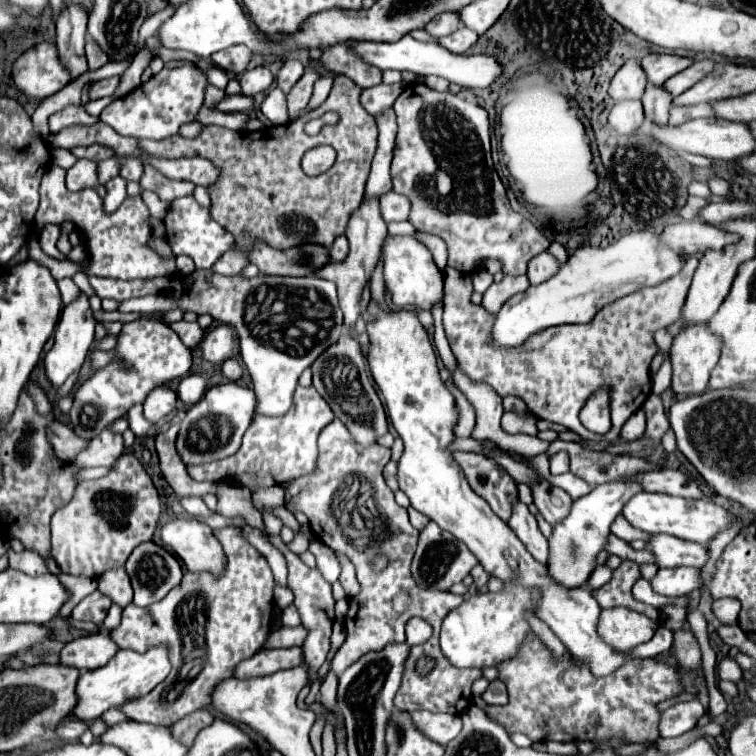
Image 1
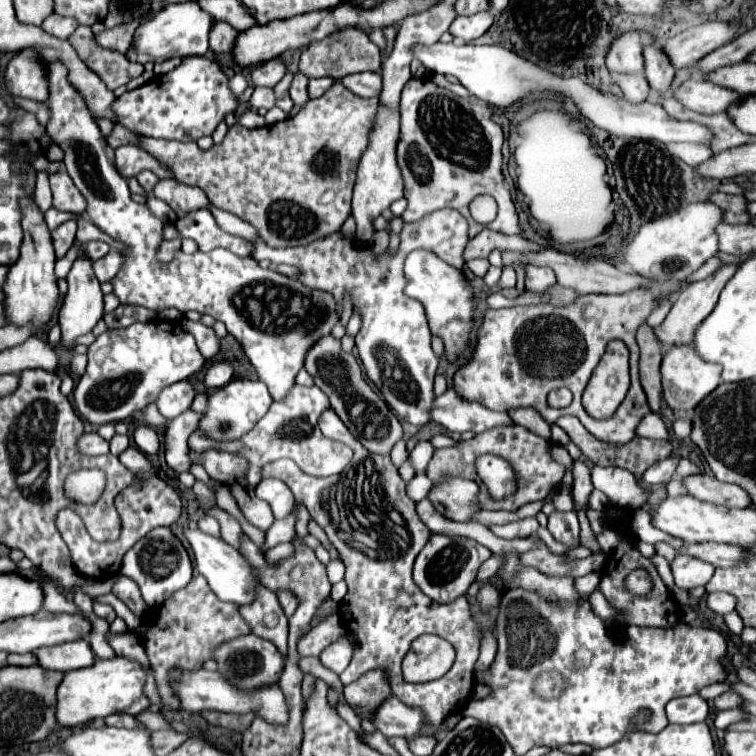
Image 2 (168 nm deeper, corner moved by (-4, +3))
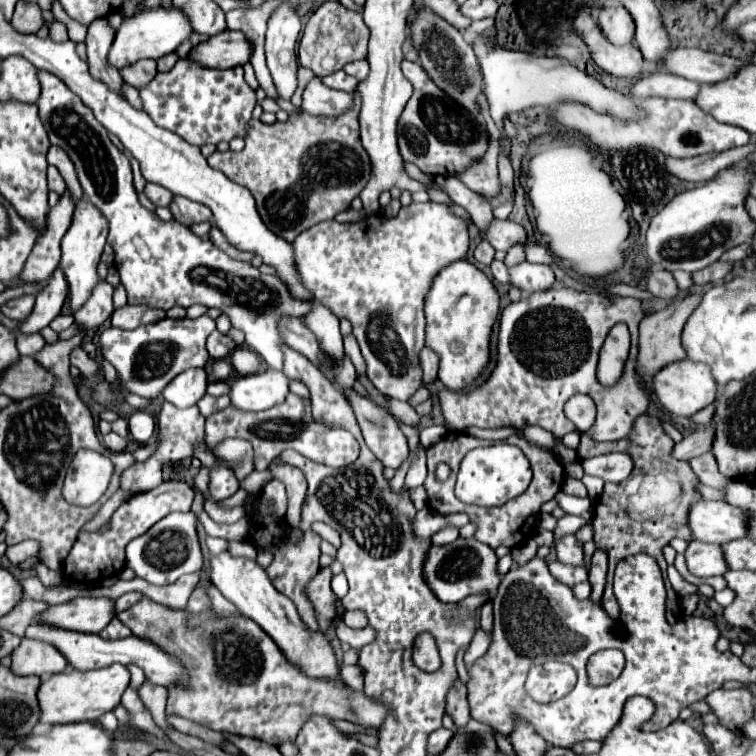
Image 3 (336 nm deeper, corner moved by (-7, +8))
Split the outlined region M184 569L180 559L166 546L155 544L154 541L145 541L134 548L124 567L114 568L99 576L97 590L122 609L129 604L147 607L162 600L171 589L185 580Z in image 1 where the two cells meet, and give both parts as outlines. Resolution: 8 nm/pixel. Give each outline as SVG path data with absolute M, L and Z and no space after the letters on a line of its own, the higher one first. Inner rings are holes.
M154 541L141 542L139 546L136 546L127 559L124 568L134 591L132 604L140 607L151 606L158 600L162 600L171 589L177 587L186 578L185 568L183 568L180 559L166 546L155 544Z
M124 567L114 568L99 576L97 590L122 609L132 604L134 591Z

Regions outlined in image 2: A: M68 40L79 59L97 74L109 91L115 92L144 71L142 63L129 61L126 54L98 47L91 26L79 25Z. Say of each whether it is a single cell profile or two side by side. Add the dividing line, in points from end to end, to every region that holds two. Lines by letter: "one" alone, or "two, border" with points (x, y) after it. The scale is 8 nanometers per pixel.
A: one

